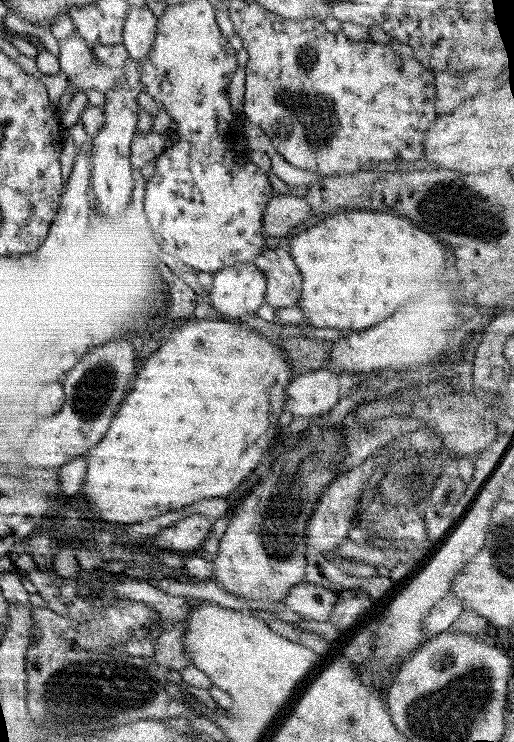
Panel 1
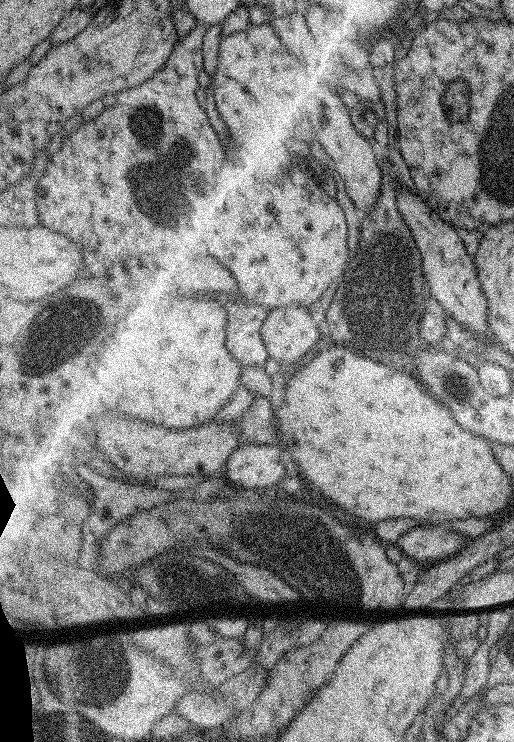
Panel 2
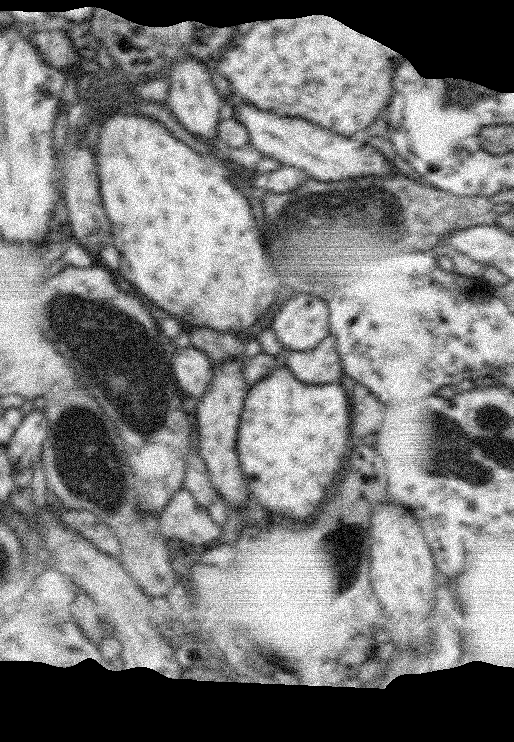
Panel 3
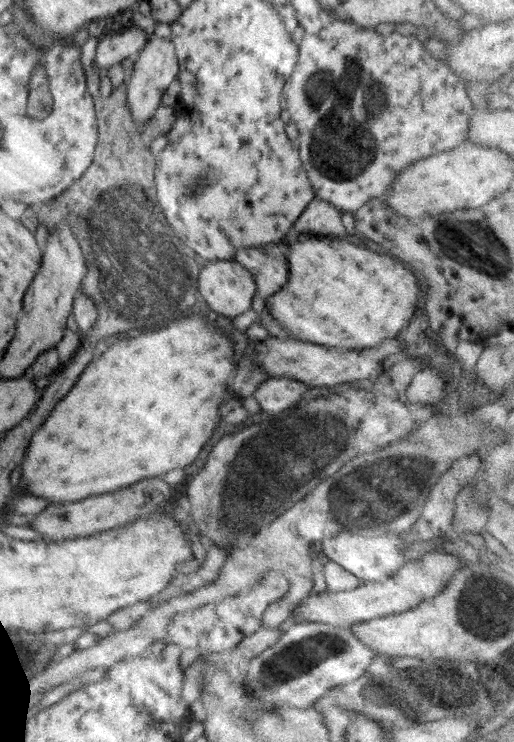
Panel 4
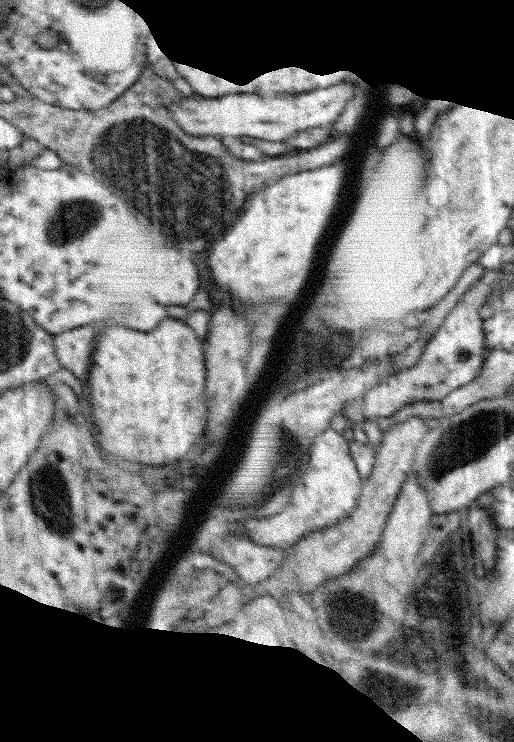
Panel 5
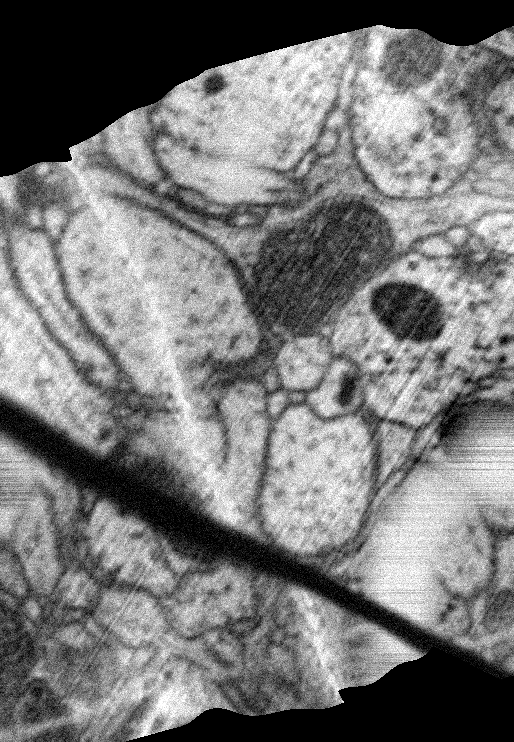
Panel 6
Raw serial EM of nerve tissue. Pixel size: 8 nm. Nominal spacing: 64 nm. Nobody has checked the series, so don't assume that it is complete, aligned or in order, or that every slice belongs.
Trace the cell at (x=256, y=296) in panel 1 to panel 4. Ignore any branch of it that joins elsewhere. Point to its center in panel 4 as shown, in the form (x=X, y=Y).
(x=228, y=288)

